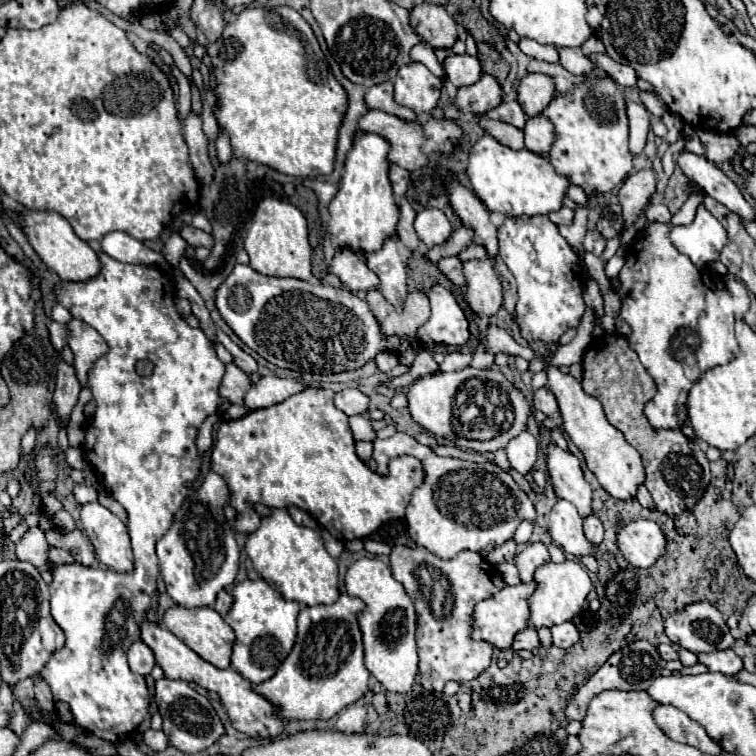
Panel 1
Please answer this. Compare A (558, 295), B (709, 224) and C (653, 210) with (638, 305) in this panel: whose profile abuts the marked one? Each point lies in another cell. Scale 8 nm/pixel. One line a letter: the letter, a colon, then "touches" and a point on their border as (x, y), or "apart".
A: apart
B: touches (684, 253)
C: touches (659, 222)

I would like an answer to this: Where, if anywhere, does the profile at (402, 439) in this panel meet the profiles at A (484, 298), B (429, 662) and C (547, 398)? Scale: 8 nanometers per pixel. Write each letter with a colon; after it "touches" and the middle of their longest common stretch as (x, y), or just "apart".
A: apart
B: touches (451, 557)
C: apart

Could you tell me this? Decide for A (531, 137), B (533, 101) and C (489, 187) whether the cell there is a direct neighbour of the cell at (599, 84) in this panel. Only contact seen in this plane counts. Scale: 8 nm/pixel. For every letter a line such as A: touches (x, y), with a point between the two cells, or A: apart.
A: touches (554, 131)
B: touches (548, 102)
C: touches (558, 171)

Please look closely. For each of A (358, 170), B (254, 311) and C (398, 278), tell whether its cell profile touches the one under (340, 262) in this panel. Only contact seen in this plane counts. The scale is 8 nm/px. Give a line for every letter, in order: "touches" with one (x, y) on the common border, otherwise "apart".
A: touches (349, 248)
B: touches (350, 290)
C: touches (371, 269)

